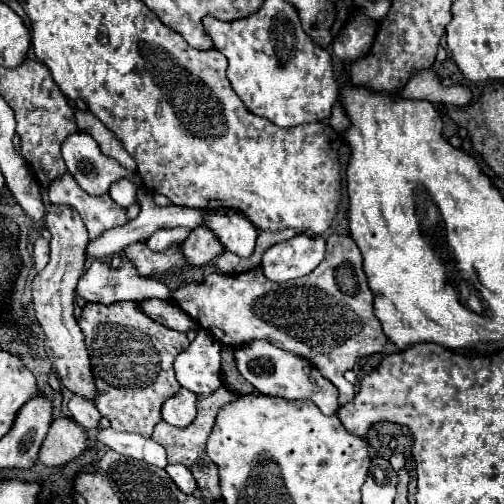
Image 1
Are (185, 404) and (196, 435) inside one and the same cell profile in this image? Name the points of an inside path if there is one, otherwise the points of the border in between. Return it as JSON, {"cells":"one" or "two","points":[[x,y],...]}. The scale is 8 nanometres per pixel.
{"cells":"two","points":[[162,420],[165,420],[167,423],[170,423],[171,425],[175,425],[175,427],[188,427],[195,420],[196,417],[196,404],[198,396]]}

